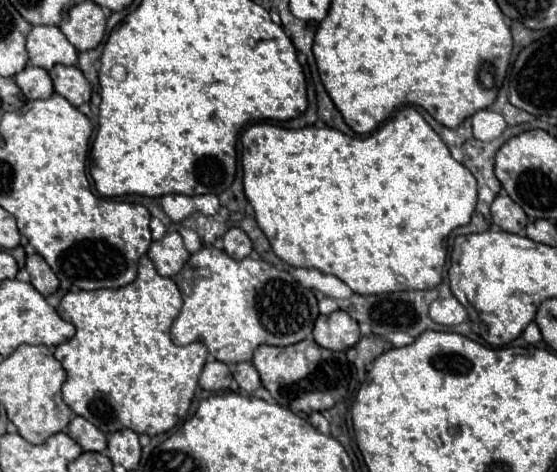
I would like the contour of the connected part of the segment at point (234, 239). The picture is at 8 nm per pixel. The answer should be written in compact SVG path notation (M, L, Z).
M231 227L225 235L223 235L223 243L225 243L225 253L233 259L245 259L251 255L251 239L245 235L245 231L241 231L239 227Z

